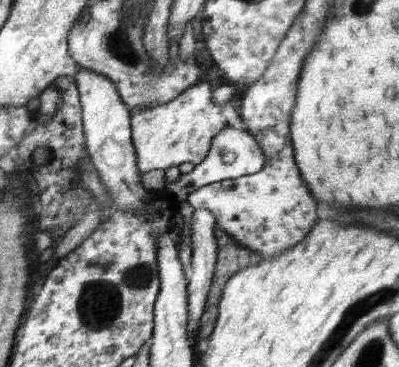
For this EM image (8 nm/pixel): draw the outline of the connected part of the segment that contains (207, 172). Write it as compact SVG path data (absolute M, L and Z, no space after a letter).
M223 126L213 137L207 157L198 163L188 174L181 174L177 182L165 185L179 198L179 201L187 199L188 195L211 183L233 179L241 176L250 176L259 171L265 163L263 150L259 147L256 139L246 130L236 129L233 126Z

